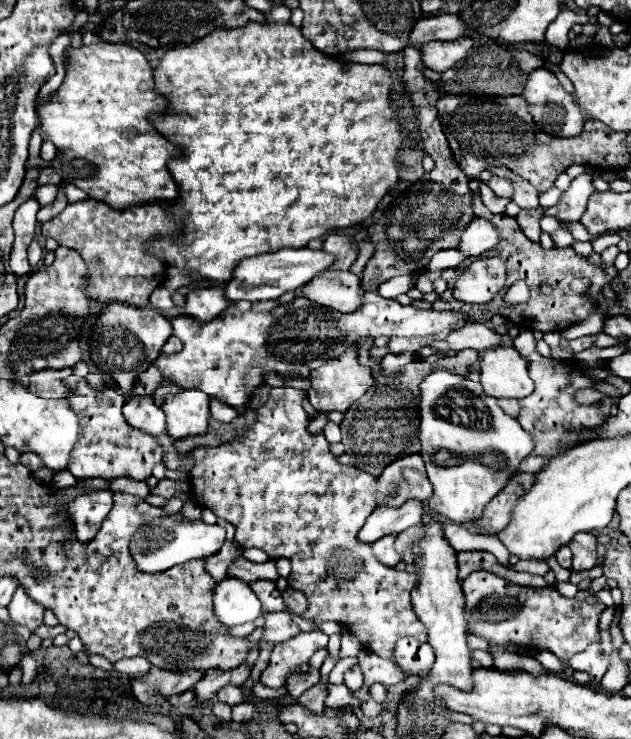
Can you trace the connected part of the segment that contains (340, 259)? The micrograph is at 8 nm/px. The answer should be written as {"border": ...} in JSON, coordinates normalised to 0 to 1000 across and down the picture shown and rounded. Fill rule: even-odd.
{"border":[[[523,315],[513,326],[513,340],[532,345],[532,356],[523,361],[523,367],[552,367],[567,348],[567,334],[561,332],[561,323],[542,315]]]}

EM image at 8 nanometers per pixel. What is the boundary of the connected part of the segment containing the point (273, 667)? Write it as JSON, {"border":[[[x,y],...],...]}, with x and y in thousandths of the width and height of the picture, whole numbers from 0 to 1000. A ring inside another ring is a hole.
{"border":[[[504,848],[488,857],[472,857],[463,862],[463,867],[450,867],[444,873],[434,873],[428,900],[415,911],[415,924],[441,932],[453,924],[453,916],[466,903],[472,903],[482,894],[491,894],[491,889],[507,878],[520,873],[520,859],[513,859]]]}

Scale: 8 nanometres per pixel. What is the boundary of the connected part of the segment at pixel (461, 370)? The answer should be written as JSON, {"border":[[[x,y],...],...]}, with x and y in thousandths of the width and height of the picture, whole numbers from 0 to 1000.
{"border":[[[735,472],[723,478],[719,483],[710,483],[710,502],[726,505],[726,507],[742,507],[745,494],[751,494],[754,488],[758,488],[758,478],[748,472]]]}

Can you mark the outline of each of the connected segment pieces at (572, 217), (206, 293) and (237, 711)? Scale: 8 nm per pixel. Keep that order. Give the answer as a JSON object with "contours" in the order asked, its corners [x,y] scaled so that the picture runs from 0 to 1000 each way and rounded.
{"contours":[[[[922,234],[913,242],[906,242],[900,258],[894,258],[878,280],[868,280],[862,288],[881,294],[884,299],[916,299],[929,283],[932,267],[938,264],[941,250],[938,250],[938,237]]],[[[320,388],[298,396],[292,421],[314,434],[336,434],[339,429],[349,429],[349,424],[355,424],[358,415],[361,407],[355,407],[352,388]]],[[[393,949],[368,957],[368,976],[377,976],[377,978],[393,976],[399,968],[403,968],[403,954],[393,951]]]]}

